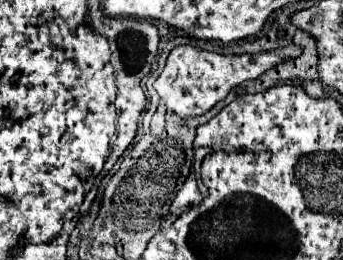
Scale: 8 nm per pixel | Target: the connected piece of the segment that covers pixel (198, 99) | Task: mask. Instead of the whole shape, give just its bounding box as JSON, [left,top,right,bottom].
[154,45,300,119]

